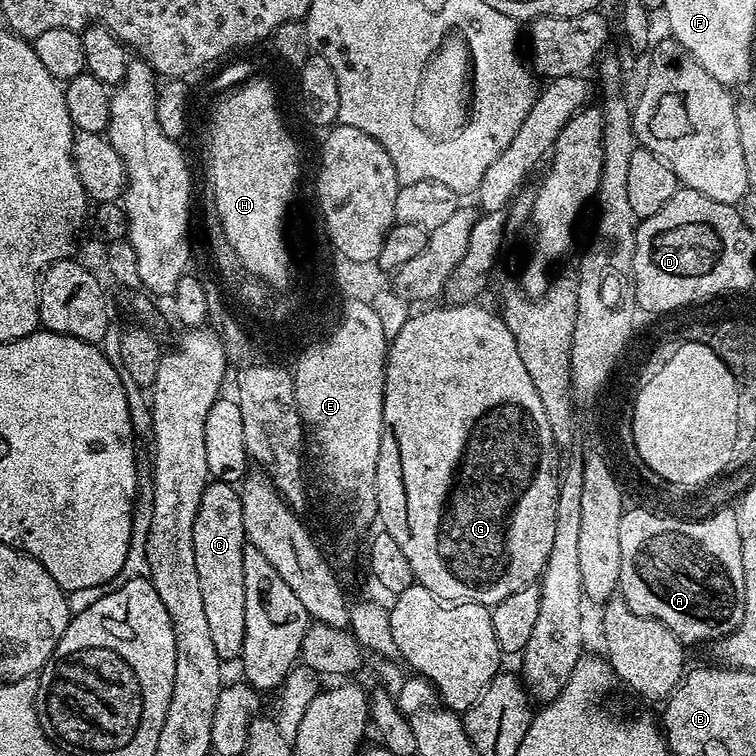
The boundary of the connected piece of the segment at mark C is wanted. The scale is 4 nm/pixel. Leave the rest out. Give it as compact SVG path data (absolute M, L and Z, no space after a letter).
M212 480L198 502L198 514L194 518L194 566L198 569L198 583L202 589L206 619L221 661L235 661L242 650L242 638L246 636L246 578L242 574L242 554L246 547L242 502L239 491L221 480Z

